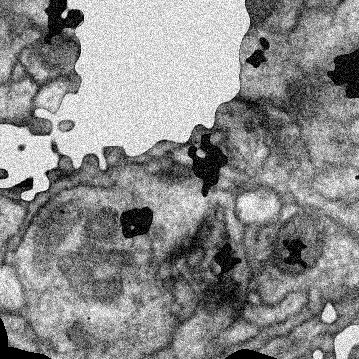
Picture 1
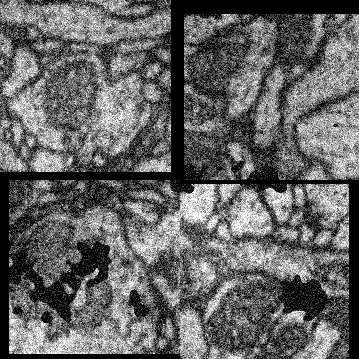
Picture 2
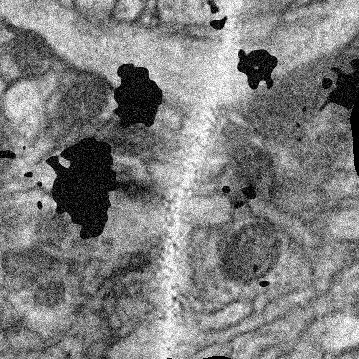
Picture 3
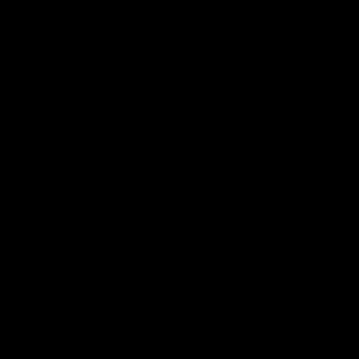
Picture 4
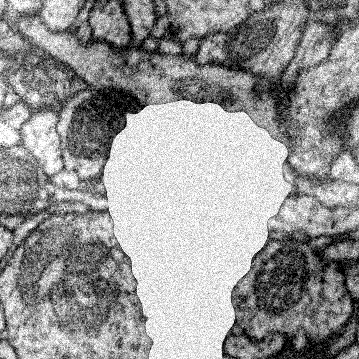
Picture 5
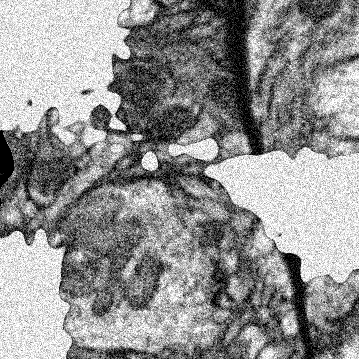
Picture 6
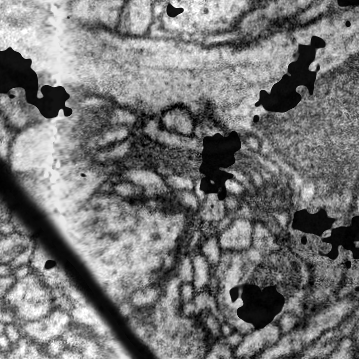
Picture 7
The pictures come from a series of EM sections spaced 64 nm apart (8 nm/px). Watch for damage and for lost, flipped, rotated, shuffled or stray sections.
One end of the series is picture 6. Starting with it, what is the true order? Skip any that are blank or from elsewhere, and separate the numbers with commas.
6, 2, 5, 1, 3, 7

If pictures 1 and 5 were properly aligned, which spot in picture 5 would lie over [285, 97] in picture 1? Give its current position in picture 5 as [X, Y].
[277, 132]

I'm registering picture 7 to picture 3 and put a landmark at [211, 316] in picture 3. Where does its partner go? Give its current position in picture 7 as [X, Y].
[233, 350]

